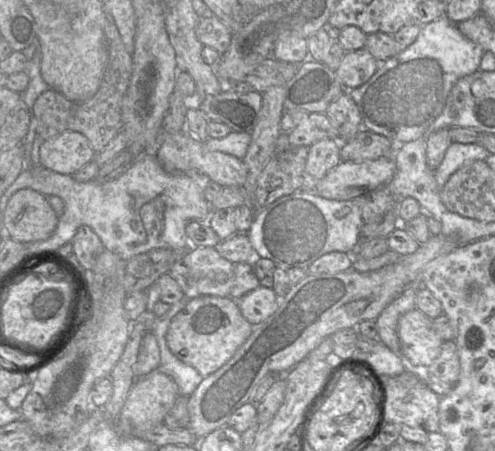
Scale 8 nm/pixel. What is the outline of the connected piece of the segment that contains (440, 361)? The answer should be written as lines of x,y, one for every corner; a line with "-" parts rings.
444,341
435,362
426,369
415,369
438,396
448,395
457,385
461,374
459,351
455,341

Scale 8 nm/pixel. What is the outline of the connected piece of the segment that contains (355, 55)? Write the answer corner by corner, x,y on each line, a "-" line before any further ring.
364,47
346,52
335,71
345,91
364,84
377,70
378,62

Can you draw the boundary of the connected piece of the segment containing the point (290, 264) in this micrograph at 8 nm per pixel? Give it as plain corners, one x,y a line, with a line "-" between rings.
298,189
291,194
280,197
267,207
257,210
246,234
256,252
256,256
272,260
276,267
285,271
290,268
306,269
324,254
333,251
350,253
355,247
364,223
360,208
360,199
363,196
351,200
331,200
323,198
315,192

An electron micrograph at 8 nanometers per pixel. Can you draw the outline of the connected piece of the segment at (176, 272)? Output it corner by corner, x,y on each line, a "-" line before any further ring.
196,247
185,252
169,274
189,299
229,297
235,280
234,264
222,257
216,247

